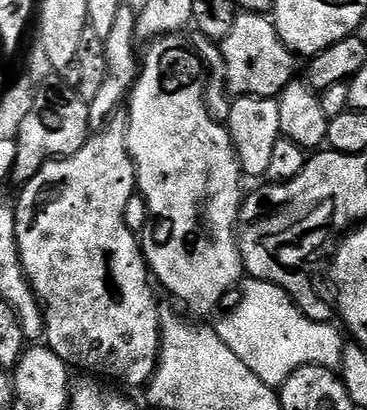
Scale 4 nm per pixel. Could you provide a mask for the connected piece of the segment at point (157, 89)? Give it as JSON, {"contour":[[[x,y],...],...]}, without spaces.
{"contour":[[[176,35],[157,37],[149,44],[152,46],[142,53],[138,72],[126,98],[128,121],[124,138],[136,168],[139,196],[144,196],[144,205],[152,216],[152,222],[138,237],[151,276],[158,285],[160,280],[161,287],[185,309],[185,314],[193,313],[200,317],[196,319],[204,319],[207,313],[215,311],[216,304],[232,288],[235,290],[241,284],[245,276],[236,242],[236,226],[242,204],[242,174],[227,124],[214,120],[204,103],[204,63],[195,49],[187,44],[180,45],[180,39]]]}

